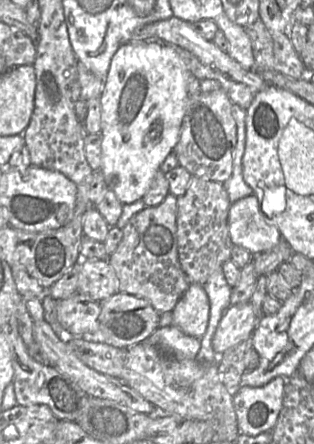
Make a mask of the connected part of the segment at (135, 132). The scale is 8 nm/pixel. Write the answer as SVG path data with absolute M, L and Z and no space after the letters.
M160 41L129 42L123 44L112 57L101 95L101 171L122 204L143 199L162 163L174 151L190 98L187 90L190 74L178 51Z

